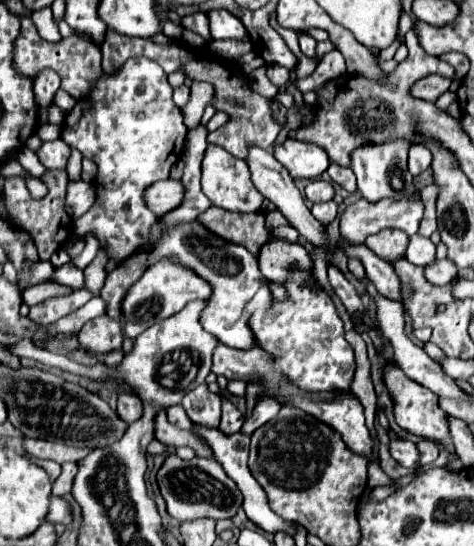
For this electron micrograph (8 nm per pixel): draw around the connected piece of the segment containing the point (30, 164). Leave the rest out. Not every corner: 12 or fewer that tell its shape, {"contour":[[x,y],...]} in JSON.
{"contour":[[28,147],[18,153],[20,163],[32,177],[40,177],[46,167]]}

